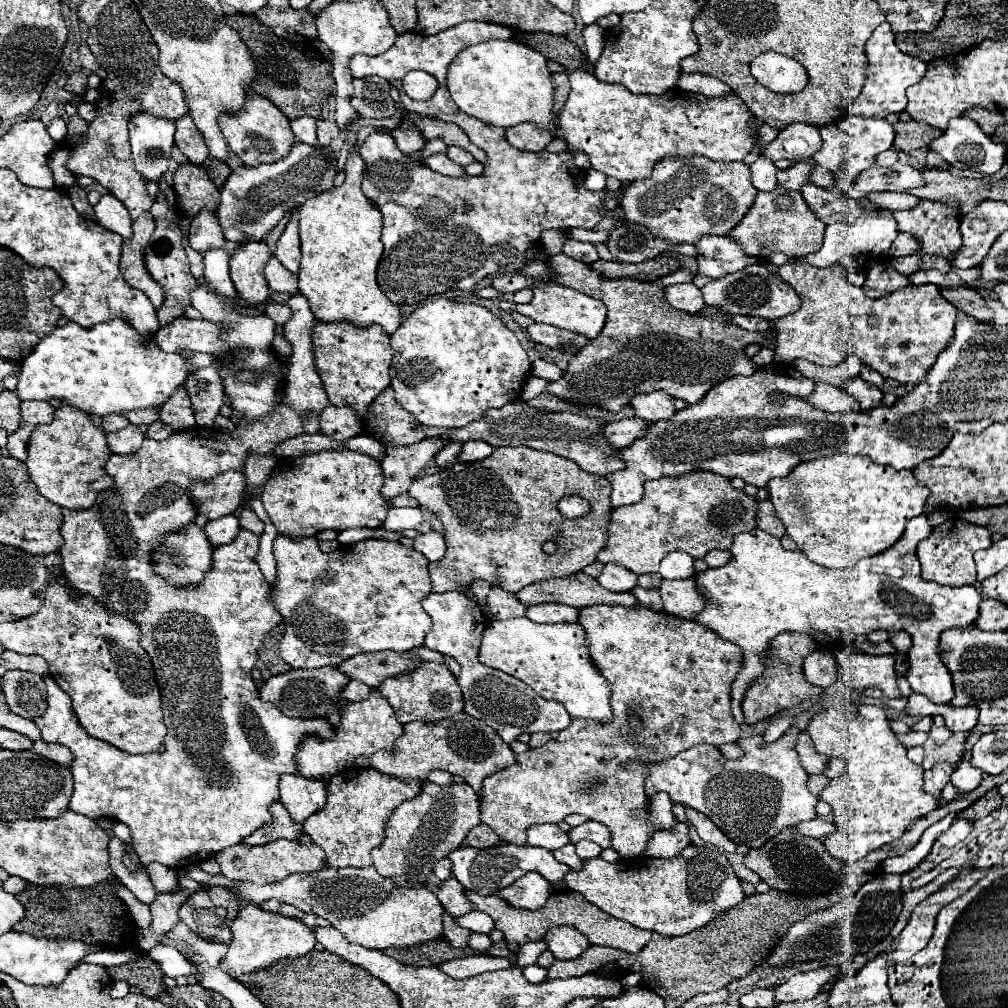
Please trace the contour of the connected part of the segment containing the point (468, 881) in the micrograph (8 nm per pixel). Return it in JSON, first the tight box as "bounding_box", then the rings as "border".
{"bounding_box":[448,843,570,895],"border":[[[500,843],[500,845],[488,847],[488,849],[458,847],[448,857],[452,859],[452,873],[464,885],[464,889],[476,891],[480,895],[498,893],[500,889],[512,885],[516,879],[520,879],[522,875],[526,875],[530,871],[540,873],[550,883],[558,883],[560,879],[564,879],[566,873],[570,873],[570,867],[560,863],[560,861],[556,861],[552,851],[542,849],[542,847],[530,847],[530,845],[518,847],[518,845],[512,845],[512,843]]]}

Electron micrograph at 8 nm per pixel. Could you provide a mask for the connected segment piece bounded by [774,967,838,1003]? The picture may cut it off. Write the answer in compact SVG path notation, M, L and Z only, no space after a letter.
M820 967L814 971L806 971L806 973L796 973L784 985L778 985L774 989L776 1003L816 997L822 991L822 987L836 975L838 975L838 967Z

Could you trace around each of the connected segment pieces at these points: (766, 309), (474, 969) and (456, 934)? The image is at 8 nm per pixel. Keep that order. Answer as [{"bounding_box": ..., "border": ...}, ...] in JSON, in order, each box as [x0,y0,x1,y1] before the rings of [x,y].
[{"bounding_box":[702,263,802,321],"border":[[[754,263],[736,273],[728,273],[724,277],[708,281],[702,287],[702,295],[704,295],[706,305],[720,307],[724,313],[754,315],[754,317],[762,317],[766,321],[776,321],[780,317],[786,317],[786,315],[798,311],[802,305],[798,293],[784,279],[780,279],[778,273],[768,271],[764,263]]]},{"bounding_box":[440,955,510,979],"border":[[[472,955],[472,957],[466,957],[466,959],[454,959],[454,961],[442,963],[440,969],[444,973],[448,973],[452,979],[464,979],[464,977],[472,977],[472,975],[494,971],[494,969],[506,969],[506,965],[510,965],[508,959]]]},{"bounding_box":[444,913,470,947],"border":[[[444,913],[444,937],[452,943],[452,947],[466,947],[466,941],[468,941],[468,935],[470,931],[468,929],[462,929],[454,923],[452,915]]]}]

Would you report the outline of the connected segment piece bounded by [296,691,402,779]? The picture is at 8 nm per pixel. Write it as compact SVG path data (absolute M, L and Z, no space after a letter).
M376 691L370 693L368 699L358 701L358 703L346 703L342 707L342 723L336 729L336 737L330 741L322 741L318 737L306 737L304 745L300 747L296 761L300 767L300 773L304 777L326 777L334 773L338 767L352 767L354 759L358 755L372 755L378 749L392 749L394 741L402 735L402 725L398 723L392 707L388 701L378 695Z

